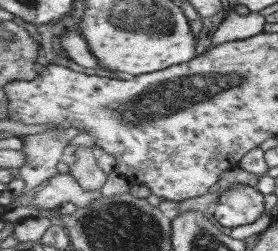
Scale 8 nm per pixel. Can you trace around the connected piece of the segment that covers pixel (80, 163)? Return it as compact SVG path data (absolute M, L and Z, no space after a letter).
M78 146L74 152L75 162L67 167L67 172L74 176L84 191L98 191L106 179L106 173L96 166L98 153L94 146Z

